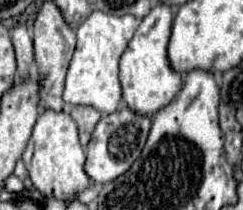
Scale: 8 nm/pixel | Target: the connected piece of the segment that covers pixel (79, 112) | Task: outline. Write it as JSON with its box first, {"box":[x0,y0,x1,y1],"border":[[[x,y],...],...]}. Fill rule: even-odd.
{"box":[71,106,101,146],"border":[[[75,106],[75,108],[71,108],[71,116],[73,116],[73,120],[77,122],[81,144],[87,146],[87,142],[89,142],[89,138],[91,138],[91,132],[93,132],[93,128],[97,126],[101,114],[99,114],[95,108],[91,108],[91,106]]]}

